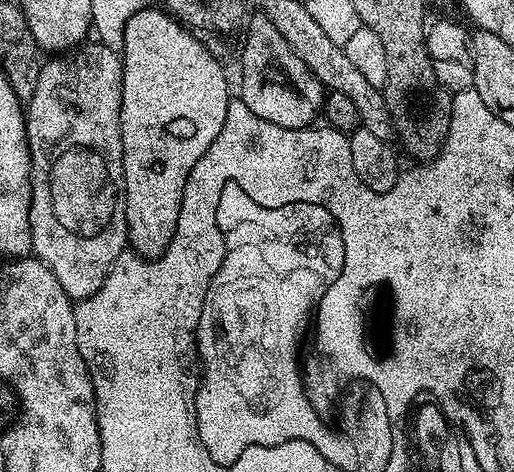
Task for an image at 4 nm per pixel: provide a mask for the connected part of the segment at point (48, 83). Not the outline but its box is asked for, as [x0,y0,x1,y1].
[25,41,128,301]

